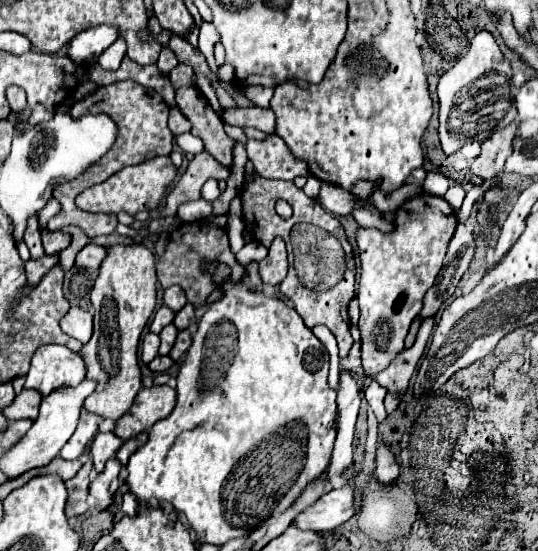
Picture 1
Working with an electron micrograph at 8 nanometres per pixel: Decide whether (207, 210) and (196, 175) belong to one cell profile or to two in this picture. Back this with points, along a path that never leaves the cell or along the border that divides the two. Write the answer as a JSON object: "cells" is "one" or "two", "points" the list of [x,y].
{"cells":"two","points":[[177,215],[178,207],[181,204],[184,204],[184,201],[197,201],[200,200],[202,197]]}

